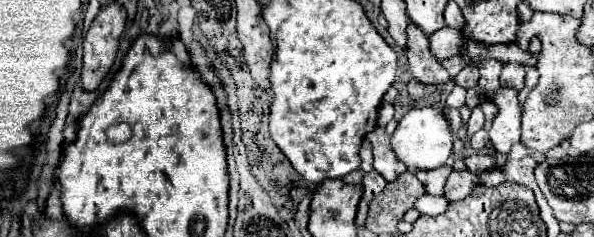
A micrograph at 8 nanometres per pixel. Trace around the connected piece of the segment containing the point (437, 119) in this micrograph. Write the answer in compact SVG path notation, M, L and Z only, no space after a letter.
M421 107L421 109L411 109L409 113L403 115L395 133L391 135L391 149L397 155L397 159L407 165L409 171L437 169L447 165L453 149L453 139L455 137L451 135L449 123L445 121L441 109Z

